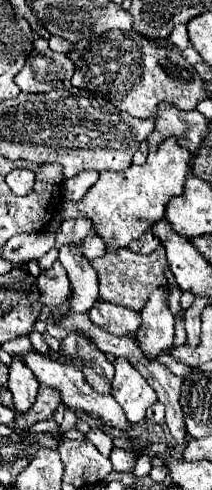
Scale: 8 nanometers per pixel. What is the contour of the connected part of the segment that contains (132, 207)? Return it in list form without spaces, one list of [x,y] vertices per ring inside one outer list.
[[[166,139],[156,153],[148,155],[146,165],[130,165],[126,171],[102,171],[100,179],[90,187],[90,191],[78,203],[64,201],[60,205],[62,219],[88,219],[92,229],[106,243],[106,251],[114,253],[122,247],[128,247],[132,241],[142,237],[150,225],[158,223],[164,217],[166,203],[182,193],[186,173],[190,171],[190,153],[174,139]]]

